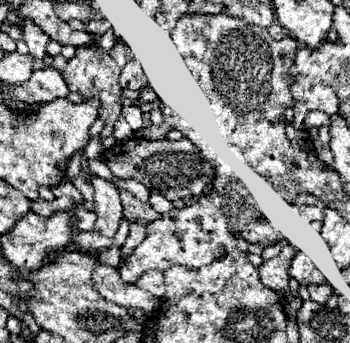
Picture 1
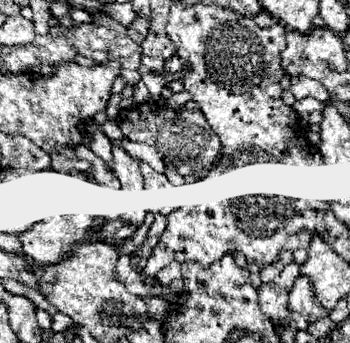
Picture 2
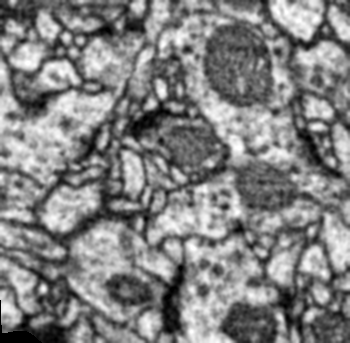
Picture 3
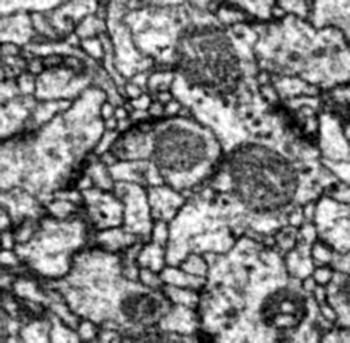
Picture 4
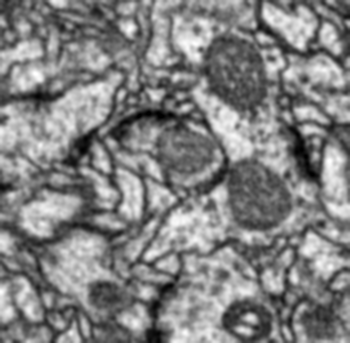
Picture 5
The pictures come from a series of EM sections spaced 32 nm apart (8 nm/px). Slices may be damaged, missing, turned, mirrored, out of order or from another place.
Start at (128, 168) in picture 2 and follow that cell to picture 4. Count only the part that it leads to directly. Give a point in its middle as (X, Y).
(138, 218)

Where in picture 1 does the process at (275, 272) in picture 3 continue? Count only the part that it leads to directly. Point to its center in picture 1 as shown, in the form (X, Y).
(273, 274)

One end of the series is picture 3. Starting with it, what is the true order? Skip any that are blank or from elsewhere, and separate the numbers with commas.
3, 1, 2, 5, 4

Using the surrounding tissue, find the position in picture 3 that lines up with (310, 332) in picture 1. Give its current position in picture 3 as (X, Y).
(313, 337)

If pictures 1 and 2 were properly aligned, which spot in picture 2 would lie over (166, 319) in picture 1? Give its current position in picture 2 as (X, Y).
(183, 312)

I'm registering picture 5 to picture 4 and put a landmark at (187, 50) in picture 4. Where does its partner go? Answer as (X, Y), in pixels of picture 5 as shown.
(218, 58)

